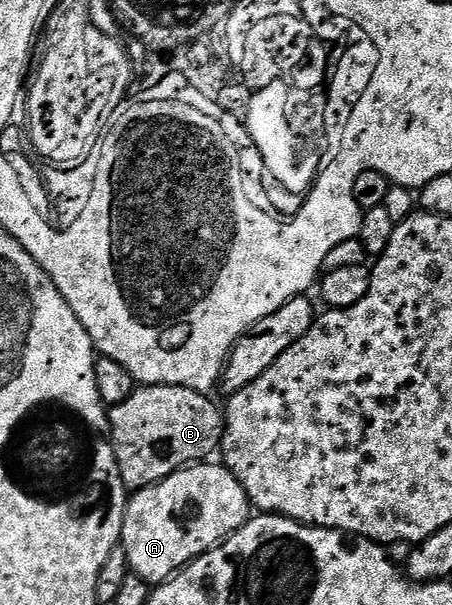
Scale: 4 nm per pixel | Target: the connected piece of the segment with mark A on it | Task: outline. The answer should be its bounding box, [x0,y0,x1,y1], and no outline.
[120,463,252,586]

